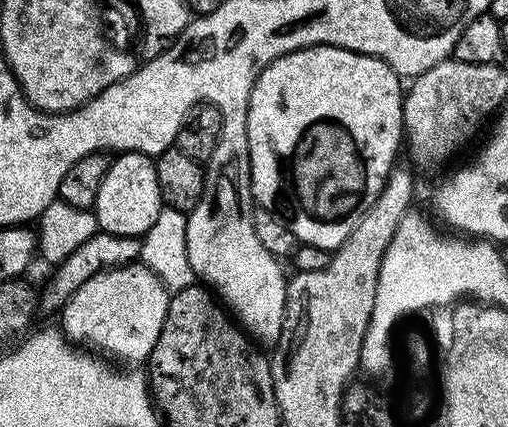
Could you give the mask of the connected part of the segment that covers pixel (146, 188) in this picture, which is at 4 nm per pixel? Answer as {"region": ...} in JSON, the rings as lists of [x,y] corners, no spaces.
{"region":[[[119,153],[113,158],[104,175],[104,183],[100,183],[100,191],[96,194],[96,203],[92,212],[98,219],[101,232],[111,233],[119,237],[142,237],[153,225],[157,215],[164,208],[160,195],[160,183],[156,183],[155,158],[147,157],[144,153]]]}

